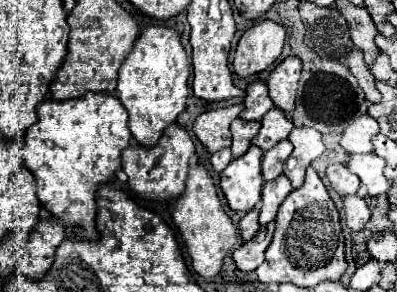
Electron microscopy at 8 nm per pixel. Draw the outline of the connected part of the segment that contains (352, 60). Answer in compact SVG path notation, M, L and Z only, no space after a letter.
M353 47L345 57L347 57L347 67L349 67L349 71L355 75L359 87L363 89L363 93L365 93L365 97L367 97L367 101L377 103L377 101L381 99L381 93L379 93L377 87L375 87L375 77L371 75L369 67L367 67L365 61L363 61L363 53L361 53L357 47Z

